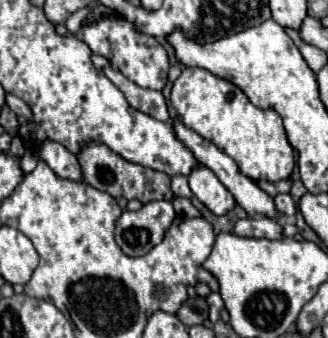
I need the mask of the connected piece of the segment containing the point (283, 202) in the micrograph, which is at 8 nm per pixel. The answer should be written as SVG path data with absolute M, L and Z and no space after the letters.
M278 194L274 198L274 204L276 204L280 214L284 214L284 216L296 216L296 204L294 204L290 194Z

